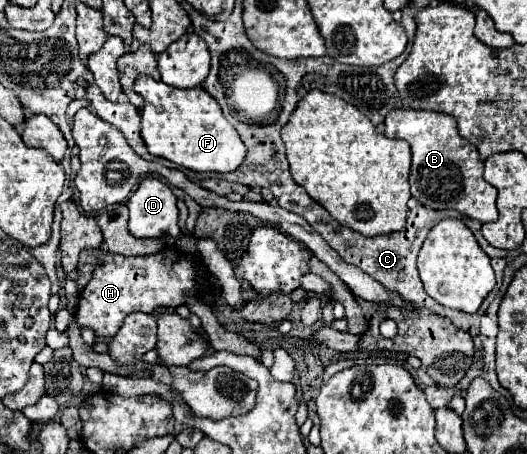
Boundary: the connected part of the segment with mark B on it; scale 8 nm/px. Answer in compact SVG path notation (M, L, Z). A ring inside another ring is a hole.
M394 109L386 115L386 137L402 137L412 147L412 169L410 169L410 189L428 209L456 209L464 217L476 219L480 223L496 221L496 189L482 177L480 155L468 139L464 139L456 129L456 119L446 113L436 111L416 111L416 109Z

